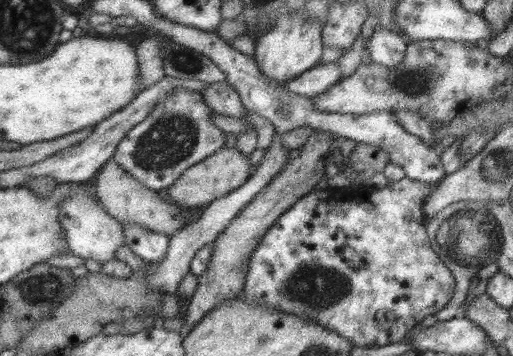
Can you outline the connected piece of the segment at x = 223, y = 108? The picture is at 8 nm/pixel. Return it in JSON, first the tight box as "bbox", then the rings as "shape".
{"bbox":[201,81,245,119],"shape":[[[225,81],[208,83],[202,89],[201,96],[211,111],[245,119],[238,93]]]}

